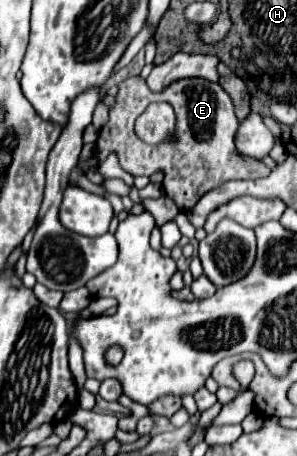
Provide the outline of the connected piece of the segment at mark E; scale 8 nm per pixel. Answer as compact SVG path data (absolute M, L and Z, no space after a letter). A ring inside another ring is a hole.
M131 76L119 84L115 106L109 110L109 122L99 130L95 158L99 164L115 152L119 164L131 176L151 176L157 170L165 174L163 190L179 206L181 212L189 212L203 194L221 186L227 180L251 180L269 176L269 168L261 160L241 156L233 144L237 132L237 116L229 94L215 82L203 78L183 78L169 84L161 92L151 92L143 78ZM151 102L169 102L175 110L175 130L171 140L161 144L145 144L133 130L139 114Z

